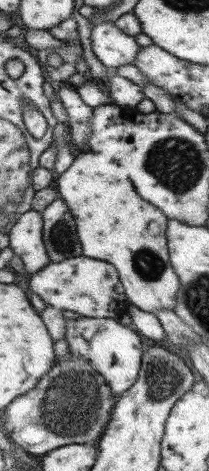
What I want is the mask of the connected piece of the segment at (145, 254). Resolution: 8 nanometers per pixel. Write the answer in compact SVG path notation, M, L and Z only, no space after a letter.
M80 152L66 173L56 175L55 185L78 221L83 255L116 266L128 300L140 309L155 314L160 309L175 311L181 278L170 259L170 219L156 205L142 199L124 169L102 153Z

